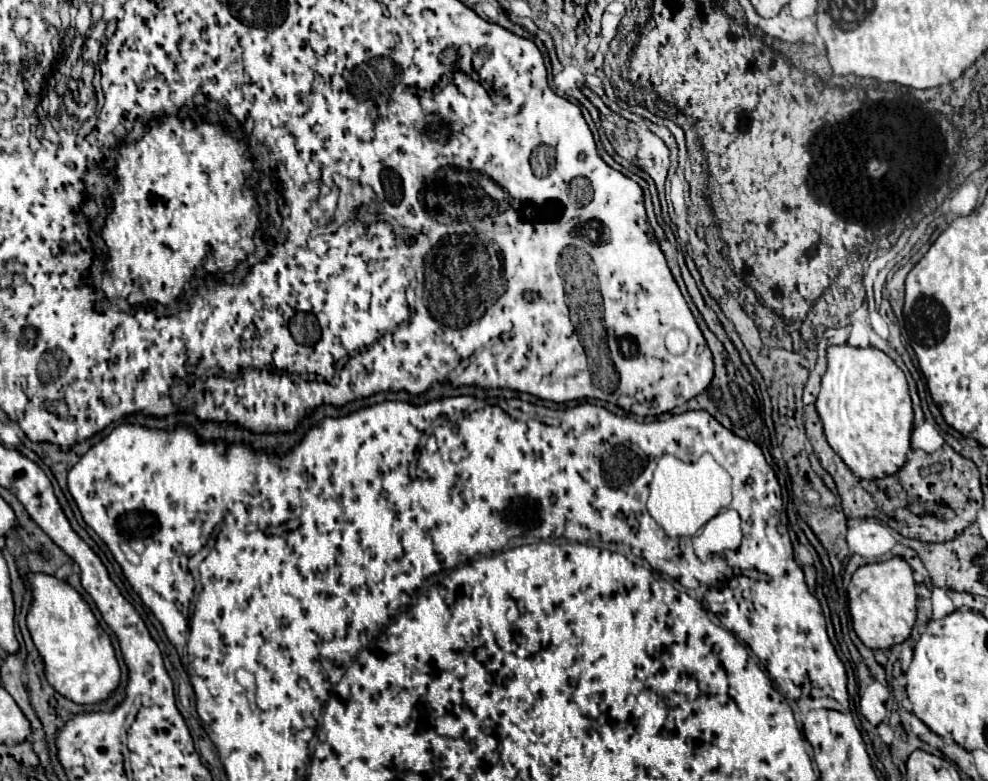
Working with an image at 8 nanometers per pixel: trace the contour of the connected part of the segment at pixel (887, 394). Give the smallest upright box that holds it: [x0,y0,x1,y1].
[817,347,913,479]

